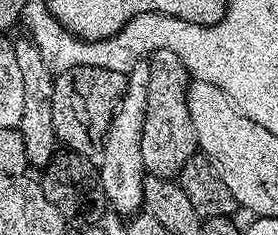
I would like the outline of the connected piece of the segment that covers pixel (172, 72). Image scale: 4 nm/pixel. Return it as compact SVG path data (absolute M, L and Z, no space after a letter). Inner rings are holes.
M157 50L150 54L149 79L147 80L147 112L143 116L143 136L139 152L148 173L160 178L176 179L181 173L183 164L198 153L199 147L195 128L189 119L187 96L191 85L189 69L170 50Z

